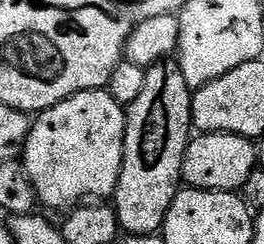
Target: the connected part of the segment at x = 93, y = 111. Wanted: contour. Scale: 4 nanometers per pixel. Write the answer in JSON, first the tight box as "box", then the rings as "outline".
{"box":[20,90,126,210],"outline":[[[106,90],[81,92],[52,106],[46,112],[37,113],[20,159],[25,164],[26,176],[38,195],[38,204],[46,208],[70,210],[91,198],[113,197],[122,169],[125,137],[126,112],[123,105],[117,104]]]}

